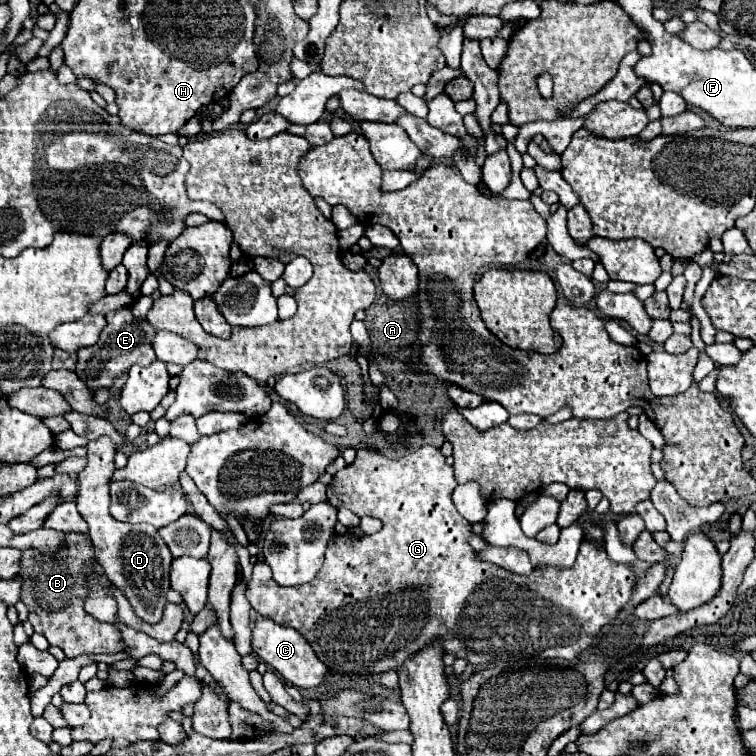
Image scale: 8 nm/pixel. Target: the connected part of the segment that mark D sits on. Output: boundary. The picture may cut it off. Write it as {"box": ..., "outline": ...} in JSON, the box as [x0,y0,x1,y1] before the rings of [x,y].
{"box":[77,440,171,624],"outline":[[[95,440],[87,446],[87,466],[77,474],[79,490],[77,490],[77,510],[83,520],[89,524],[89,536],[93,540],[93,550],[97,562],[103,566],[105,576],[125,594],[137,618],[147,624],[157,624],[163,616],[163,608],[167,604],[169,590],[169,568],[171,568],[171,552],[167,544],[163,544],[159,532],[151,524],[123,524],[109,514],[107,494],[109,494],[109,478],[115,470],[113,456],[115,446],[111,440]]]}

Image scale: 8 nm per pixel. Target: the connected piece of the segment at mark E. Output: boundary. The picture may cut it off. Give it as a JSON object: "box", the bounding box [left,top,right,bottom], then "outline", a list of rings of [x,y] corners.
{"box":[77,308,157,392],"outline":[[[129,308],[115,310],[107,314],[107,328],[101,332],[101,338],[95,346],[87,346],[77,352],[77,376],[95,392],[101,386],[111,386],[117,376],[127,372],[135,362],[139,366],[149,366],[157,356],[153,350],[155,328],[145,318],[135,318]]]}

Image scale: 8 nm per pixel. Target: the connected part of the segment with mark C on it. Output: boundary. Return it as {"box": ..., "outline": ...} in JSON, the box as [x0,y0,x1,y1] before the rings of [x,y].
{"box":[251,618,327,688],"outline":[[[257,618],[251,622],[251,646],[253,652],[269,664],[279,676],[283,676],[287,682],[291,682],[297,688],[315,688],[323,682],[327,666],[317,658],[313,648],[307,644],[307,640],[293,628],[279,626],[269,618]]]}

